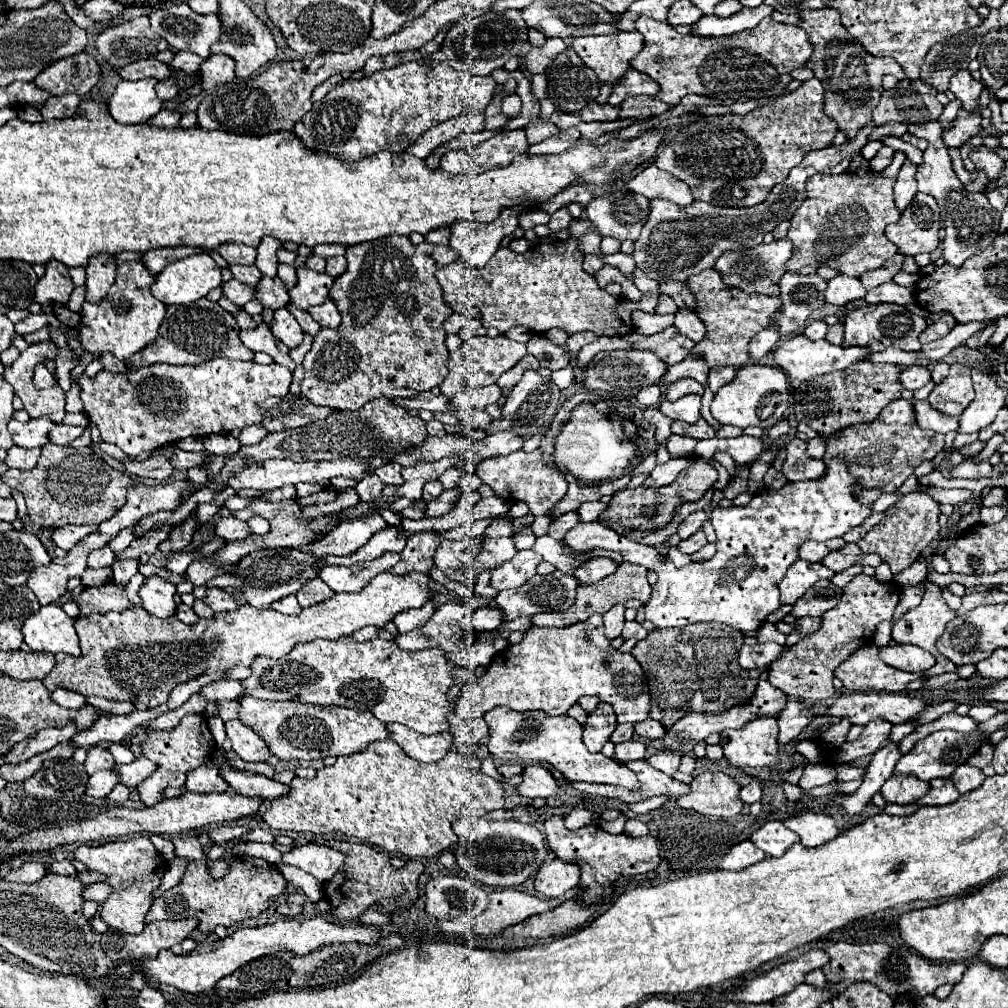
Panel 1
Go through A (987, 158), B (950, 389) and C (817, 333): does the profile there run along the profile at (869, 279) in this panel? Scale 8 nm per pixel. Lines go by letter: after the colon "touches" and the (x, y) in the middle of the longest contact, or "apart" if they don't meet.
A: apart
B: apart
C: apart

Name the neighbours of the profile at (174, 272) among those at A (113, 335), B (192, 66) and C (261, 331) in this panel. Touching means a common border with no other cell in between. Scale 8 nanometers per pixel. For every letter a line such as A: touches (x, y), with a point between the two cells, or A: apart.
A: touches (154, 295)
B: apart
C: apart

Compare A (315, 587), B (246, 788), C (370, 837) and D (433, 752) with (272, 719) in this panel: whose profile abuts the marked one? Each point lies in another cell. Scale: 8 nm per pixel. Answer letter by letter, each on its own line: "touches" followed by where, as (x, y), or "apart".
A: apart
B: apart
C: touches (364, 748)
D: touches (388, 731)

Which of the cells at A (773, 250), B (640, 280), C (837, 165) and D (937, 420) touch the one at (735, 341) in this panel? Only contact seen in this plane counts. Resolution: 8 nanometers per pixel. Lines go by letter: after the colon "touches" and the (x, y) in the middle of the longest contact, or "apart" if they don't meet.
A: touches (740, 288)
B: apart
C: touches (699, 272)
D: apart

